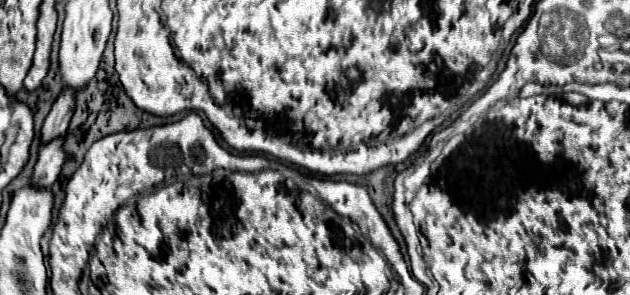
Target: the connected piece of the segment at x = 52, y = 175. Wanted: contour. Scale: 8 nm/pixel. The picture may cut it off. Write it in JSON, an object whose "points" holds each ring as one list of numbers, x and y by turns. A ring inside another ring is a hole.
{"points":[[57,139,55,143,47,143,47,147,39,149,39,157,31,177,31,183,35,187,51,187,57,181,61,173,61,165,65,161,61,145,63,145,63,139]]}

